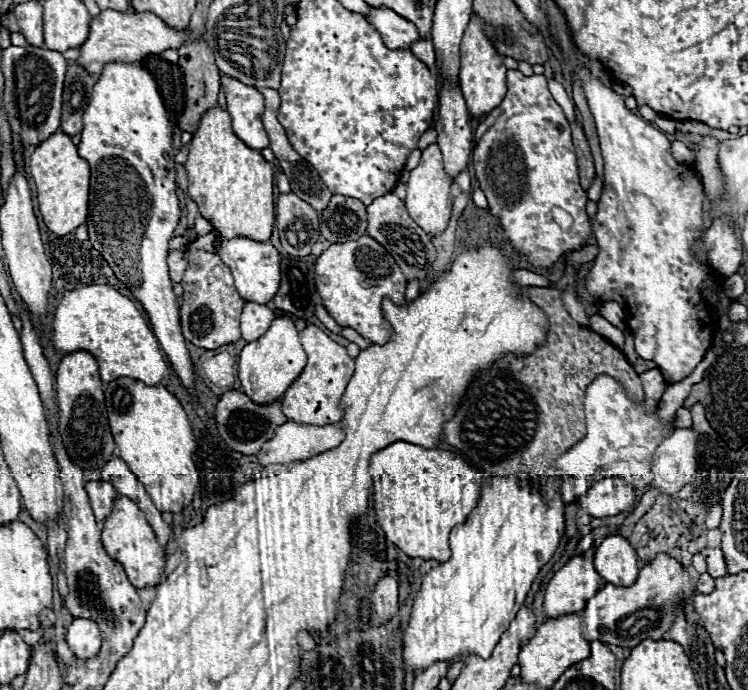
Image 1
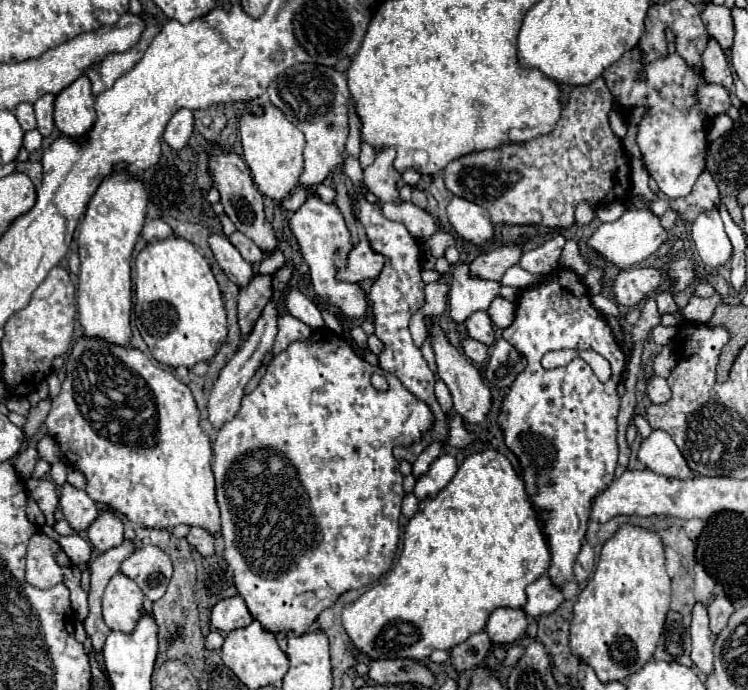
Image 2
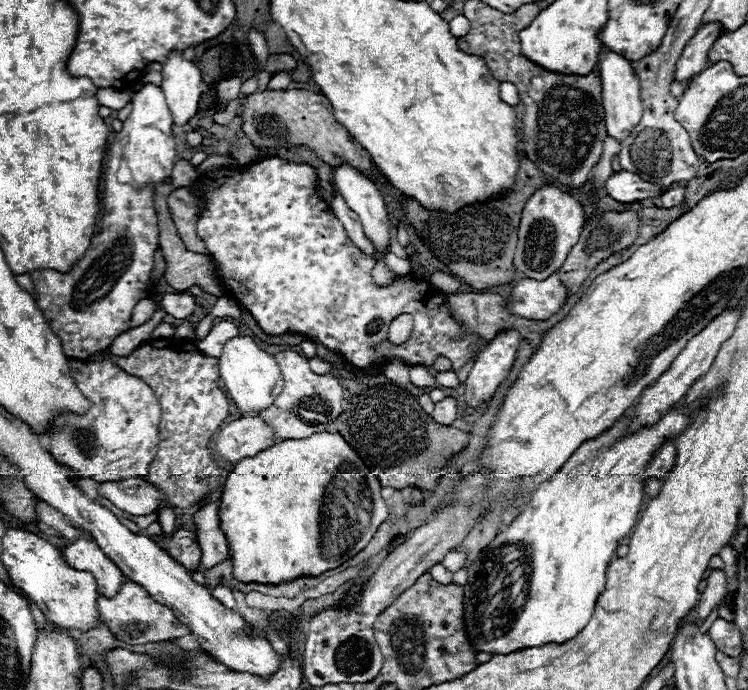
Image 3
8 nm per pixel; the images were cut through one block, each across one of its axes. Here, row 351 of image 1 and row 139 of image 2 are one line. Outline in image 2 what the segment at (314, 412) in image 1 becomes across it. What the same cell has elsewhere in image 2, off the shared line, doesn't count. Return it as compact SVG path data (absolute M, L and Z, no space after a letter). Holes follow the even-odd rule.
M296 64L276 76L270 82L268 96L272 106L282 110L282 114L304 134L304 172L300 176L300 186L310 188L336 172L344 162L344 144L348 138L348 104L350 90L346 76L334 68L320 64Z

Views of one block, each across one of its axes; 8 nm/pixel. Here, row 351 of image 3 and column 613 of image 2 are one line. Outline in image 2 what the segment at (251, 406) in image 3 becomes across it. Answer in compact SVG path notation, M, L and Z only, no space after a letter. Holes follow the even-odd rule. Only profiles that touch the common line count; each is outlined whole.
M630 208L616 222L600 224L588 242L596 252L614 262L618 268L630 268L652 256L666 242L666 230L660 224L660 216L656 216L652 210Z

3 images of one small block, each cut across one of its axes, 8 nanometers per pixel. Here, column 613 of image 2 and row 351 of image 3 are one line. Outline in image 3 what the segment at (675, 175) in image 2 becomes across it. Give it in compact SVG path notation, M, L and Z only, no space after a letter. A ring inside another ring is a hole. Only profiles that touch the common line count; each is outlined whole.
M144 84L142 90L138 90L132 96L132 112L128 120L124 120L122 132L116 134L116 138L112 140L108 148L108 162L106 162L106 170L102 178L102 220L100 220L100 230L92 238L88 252L84 254L84 258L76 262L70 274L62 274L56 270L40 270L30 274L38 294L36 304L38 308L42 308L42 314L46 316L50 328L60 338L62 348L70 358L82 360L90 356L92 352L106 350L118 334L128 330L134 306L140 300L152 296L150 272L154 266L154 252L158 248L158 218L156 218L154 202L152 202L152 186L166 180L176 162L172 122L174 118L172 118L172 112L168 110L162 88L156 84Z

